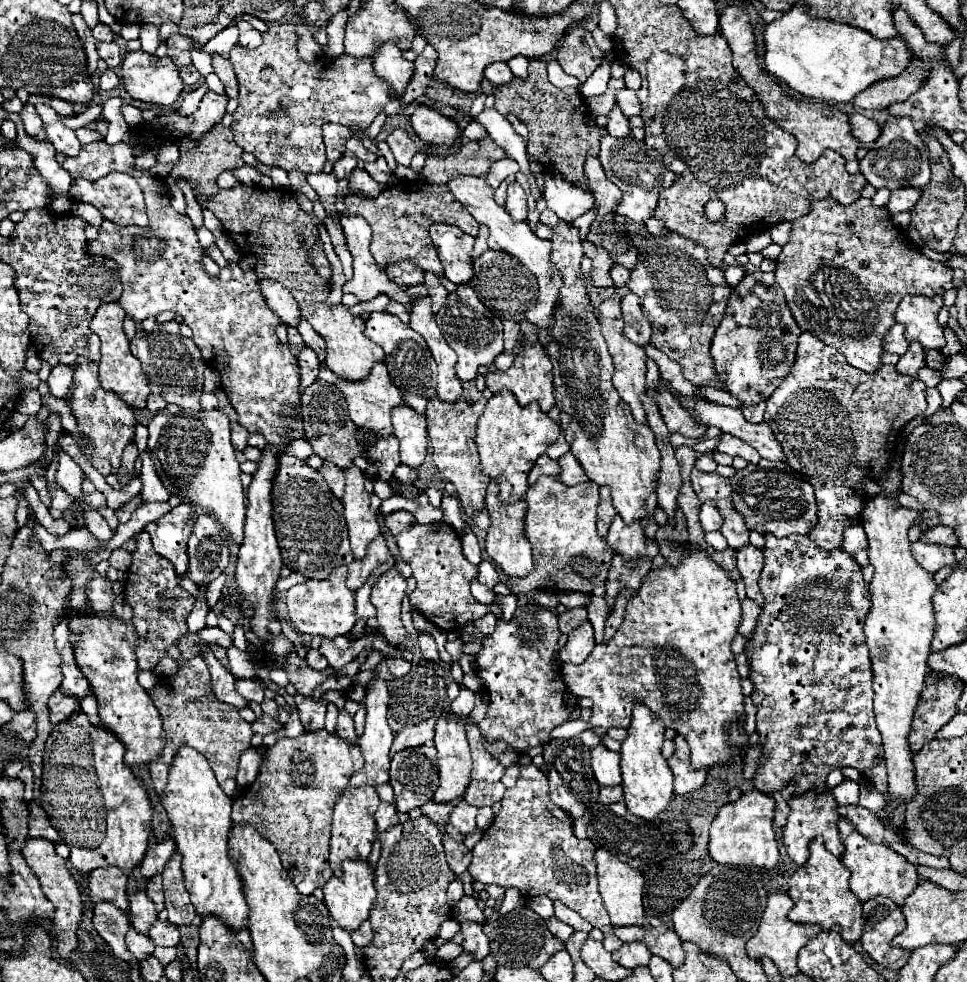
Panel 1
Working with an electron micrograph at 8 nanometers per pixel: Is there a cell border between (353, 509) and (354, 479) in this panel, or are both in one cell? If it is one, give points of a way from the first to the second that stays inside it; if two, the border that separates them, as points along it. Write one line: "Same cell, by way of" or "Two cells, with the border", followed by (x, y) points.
Same cell, by way of (356, 494)

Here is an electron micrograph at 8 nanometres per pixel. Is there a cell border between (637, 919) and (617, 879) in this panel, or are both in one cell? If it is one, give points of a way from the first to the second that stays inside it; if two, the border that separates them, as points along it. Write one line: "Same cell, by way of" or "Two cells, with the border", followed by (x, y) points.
Same cell, by way of (628, 899)

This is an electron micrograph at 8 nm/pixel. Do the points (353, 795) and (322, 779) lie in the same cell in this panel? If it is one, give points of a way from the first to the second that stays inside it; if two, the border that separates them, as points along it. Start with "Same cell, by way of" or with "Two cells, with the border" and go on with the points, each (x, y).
Two cells, with the border (333, 872), (329, 865), (333, 811), (334, 806), (337, 804), (338, 796), (349, 785)

